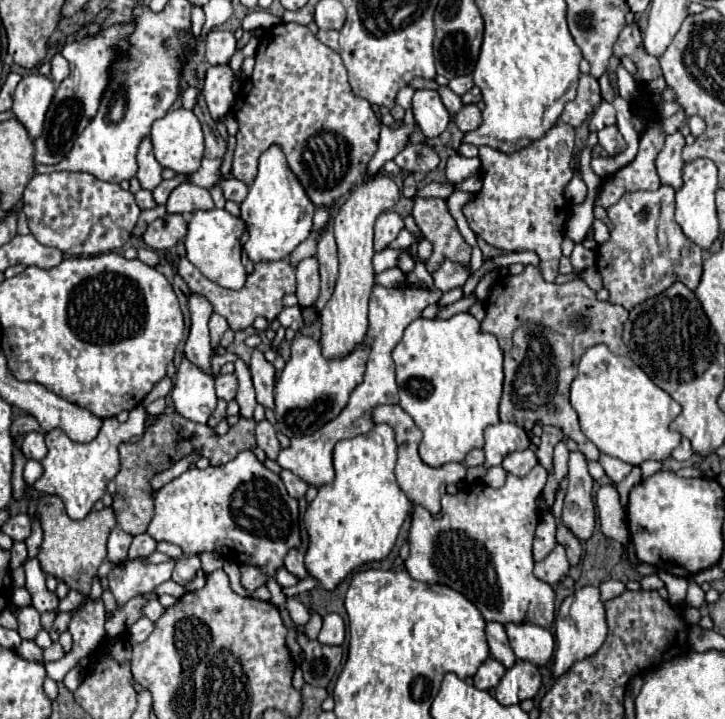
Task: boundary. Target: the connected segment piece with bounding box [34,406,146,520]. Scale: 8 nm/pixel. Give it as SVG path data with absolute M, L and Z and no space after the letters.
M136 406L130 412L130 418L124 424L120 424L116 418L106 418L102 422L100 434L92 442L88 442L88 444L74 442L74 440L70 440L66 436L64 430L54 428L52 432L46 434L48 454L42 460L44 474L42 474L40 480L36 480L34 488L38 492L60 496L62 502L64 502L64 506L66 506L68 516L74 518L74 520L82 520L94 508L94 502L104 496L108 482L120 470L118 446L122 442L132 440L134 436L138 436L138 434L144 432L144 418L146 418L146 410L142 406Z

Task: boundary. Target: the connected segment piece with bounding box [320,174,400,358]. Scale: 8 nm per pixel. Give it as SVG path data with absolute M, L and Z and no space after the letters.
M378 174L370 180L358 184L358 188L352 188L350 196L334 214L332 226L334 236L338 244L338 260L340 260L340 274L336 280L336 288L332 298L326 302L326 306L320 312L322 320L322 354L326 358L340 358L350 354L360 342L366 338L368 328L368 298L374 288L374 270L372 270L372 232L376 218L390 210L400 198L400 188L390 176Z

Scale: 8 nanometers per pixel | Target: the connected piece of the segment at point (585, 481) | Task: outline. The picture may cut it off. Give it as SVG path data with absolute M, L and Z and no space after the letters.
M572 452L568 460L568 490L564 496L562 524L570 528L570 532L578 540L588 540L596 528L596 510L592 500L594 480L588 474L586 458L582 452Z

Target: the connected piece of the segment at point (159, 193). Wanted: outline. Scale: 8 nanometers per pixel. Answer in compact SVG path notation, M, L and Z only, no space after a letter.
M178 174L178 176L176 176L176 178L172 178L172 180L162 180L162 184L160 184L160 186L156 186L156 188L154 188L154 192L152 192L154 202L156 202L158 206L166 204L166 200L168 200L170 192L172 192L178 184L182 184L182 182L186 182L186 176L184 176L184 174Z

